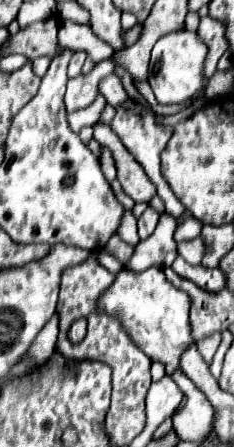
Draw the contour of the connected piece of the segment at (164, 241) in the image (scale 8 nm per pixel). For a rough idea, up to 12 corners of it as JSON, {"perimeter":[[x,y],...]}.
{"perimeter":[[161,214],[155,232],[135,246],[125,268],[171,266],[177,220]]}

